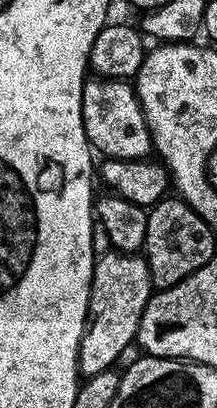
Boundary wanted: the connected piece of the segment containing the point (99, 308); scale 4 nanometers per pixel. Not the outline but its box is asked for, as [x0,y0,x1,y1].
[77,252,155,378]

